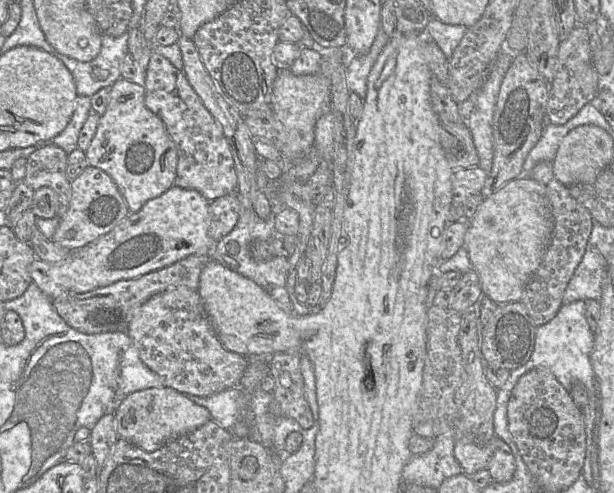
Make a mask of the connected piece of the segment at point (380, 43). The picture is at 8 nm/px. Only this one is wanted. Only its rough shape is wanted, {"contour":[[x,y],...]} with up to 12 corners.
{"contour":[[380,27],[370,50],[345,67],[350,91],[362,100],[368,74],[389,38]]}

